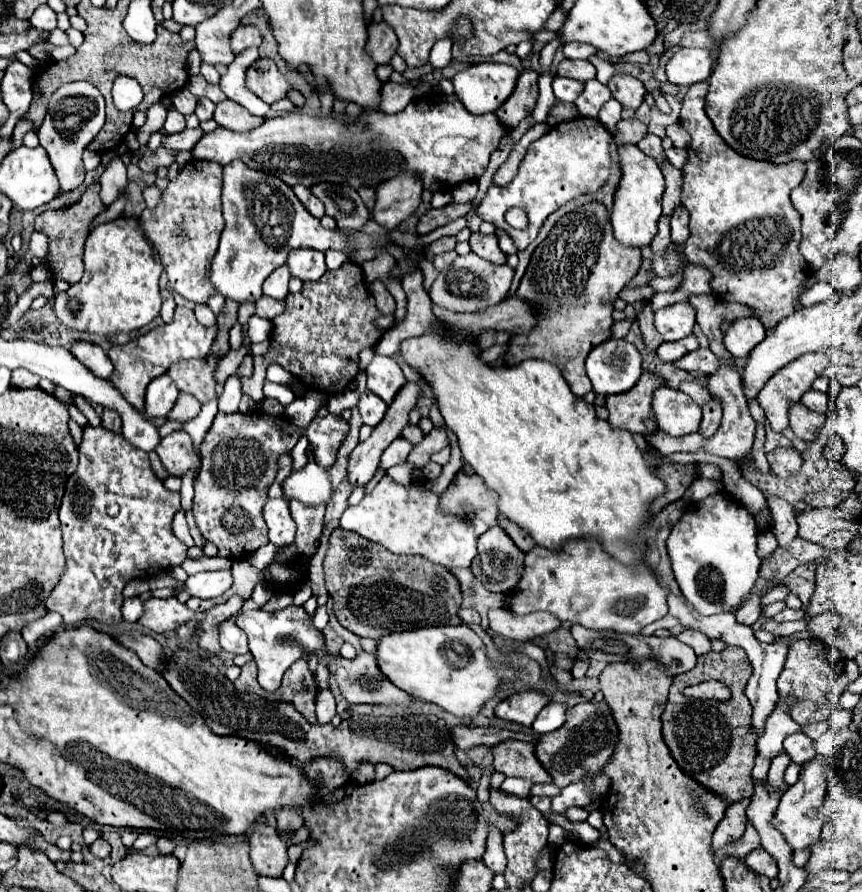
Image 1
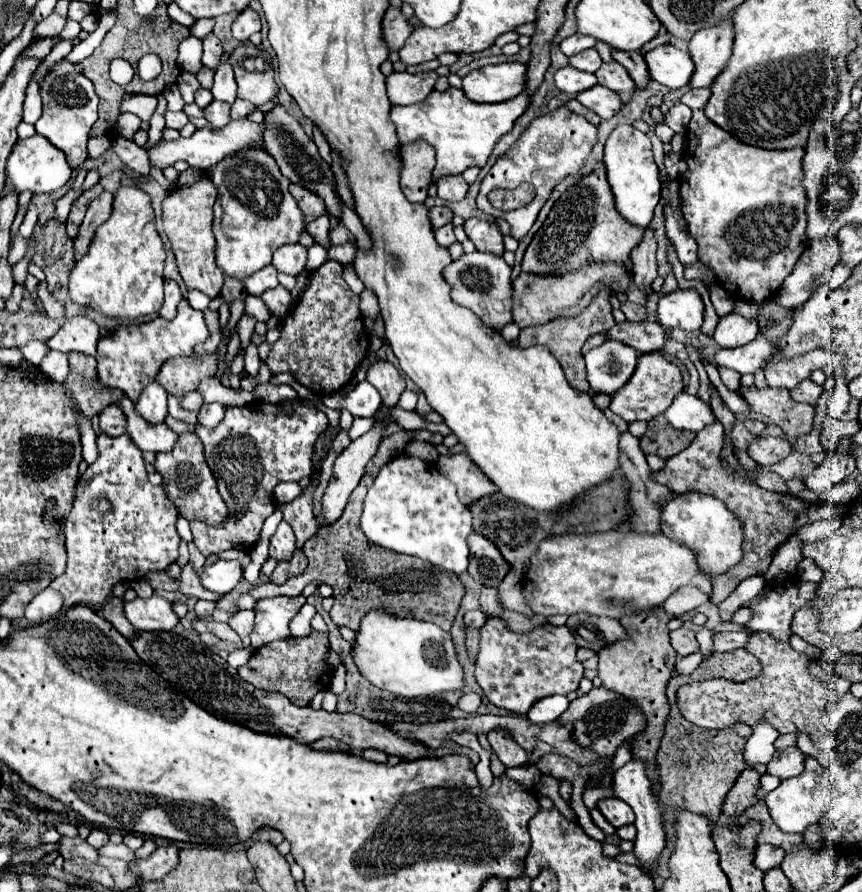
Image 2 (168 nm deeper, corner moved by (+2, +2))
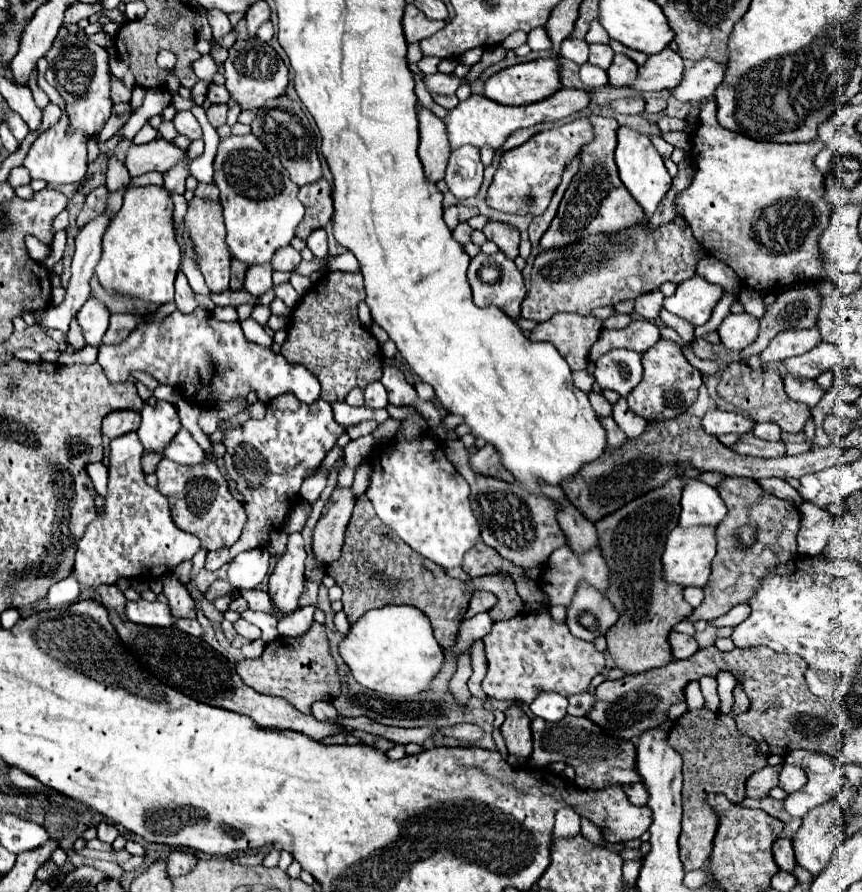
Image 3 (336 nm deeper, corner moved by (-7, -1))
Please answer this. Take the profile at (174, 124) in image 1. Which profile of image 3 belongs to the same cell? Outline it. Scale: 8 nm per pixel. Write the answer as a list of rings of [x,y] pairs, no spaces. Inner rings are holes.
[[[180,111],[176,113],[174,117],[174,127],[180,135],[186,135],[190,141],[194,139],[202,139],[202,129],[200,129],[200,123],[196,121],[196,117],[190,113],[190,111]]]

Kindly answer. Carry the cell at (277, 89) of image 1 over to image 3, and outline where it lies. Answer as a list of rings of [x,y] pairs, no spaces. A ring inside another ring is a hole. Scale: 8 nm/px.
[[[256,37],[236,41],[230,47],[230,57],[226,59],[224,69],[226,69],[224,71],[226,89],[230,91],[230,97],[236,99],[240,109],[260,109],[268,99],[280,97],[288,85],[288,69],[284,61],[268,43],[262,43]]]

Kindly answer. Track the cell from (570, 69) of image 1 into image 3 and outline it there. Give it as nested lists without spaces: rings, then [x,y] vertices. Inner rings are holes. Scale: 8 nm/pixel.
[[[602,43],[590,45],[590,63],[592,65],[608,69],[612,63],[612,57],[614,57],[614,51],[610,49],[610,45],[602,45]]]

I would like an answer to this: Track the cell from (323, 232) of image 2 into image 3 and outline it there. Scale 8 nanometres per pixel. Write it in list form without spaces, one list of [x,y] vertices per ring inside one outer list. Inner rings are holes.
[[[316,229],[316,231],[314,231],[310,237],[308,237],[306,245],[308,245],[308,249],[312,251],[312,255],[314,255],[314,257],[318,257],[318,259],[324,259],[324,257],[328,255],[326,231],[324,231],[324,229]]]

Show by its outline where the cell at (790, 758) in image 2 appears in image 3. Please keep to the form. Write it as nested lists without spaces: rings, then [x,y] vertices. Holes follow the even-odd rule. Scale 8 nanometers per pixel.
[[[784,765],[782,773],[780,773],[780,783],[778,787],[784,789],[788,795],[800,791],[806,785],[806,773],[796,767],[796,765]]]

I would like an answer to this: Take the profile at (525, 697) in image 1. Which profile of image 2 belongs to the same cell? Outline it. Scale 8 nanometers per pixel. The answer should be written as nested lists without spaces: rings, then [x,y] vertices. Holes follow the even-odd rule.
[[[489,618],[481,628],[481,644],[477,656],[477,682],[491,704],[527,716],[529,708],[551,694],[569,694],[579,688],[583,664],[575,658],[577,644],[567,626],[545,624],[527,634],[509,632],[501,618]]]

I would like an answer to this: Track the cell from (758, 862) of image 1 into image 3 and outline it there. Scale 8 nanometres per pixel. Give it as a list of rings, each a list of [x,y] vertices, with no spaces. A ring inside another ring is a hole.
[[[776,839],[774,843],[774,859],[782,871],[792,871],[796,867],[792,839]]]

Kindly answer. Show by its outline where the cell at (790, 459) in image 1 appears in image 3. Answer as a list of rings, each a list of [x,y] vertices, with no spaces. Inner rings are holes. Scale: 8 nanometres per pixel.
[[[744,433],[734,447],[730,447],[732,451],[740,453],[740,455],[752,455],[752,457],[780,457],[786,455],[786,447],[784,443],[774,443],[774,441],[762,441],[758,437],[754,437],[752,433]]]

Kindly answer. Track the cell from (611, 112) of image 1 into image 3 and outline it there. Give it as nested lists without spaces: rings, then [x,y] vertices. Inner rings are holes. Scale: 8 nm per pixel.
[[[620,127],[618,129],[618,147],[616,147],[616,165],[620,171],[622,183],[626,185],[630,195],[640,203],[646,219],[650,219],[672,183],[672,177],[668,175],[660,153],[656,151],[656,147],[652,145],[652,141],[646,135],[642,135],[630,127]]]

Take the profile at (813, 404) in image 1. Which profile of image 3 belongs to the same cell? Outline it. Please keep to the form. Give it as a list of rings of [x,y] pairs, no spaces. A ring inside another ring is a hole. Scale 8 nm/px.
[[[784,375],[784,389],[786,389],[790,399],[806,403],[808,407],[814,407],[824,395],[824,391],[818,387],[816,381],[812,381],[812,379],[796,379],[792,375]]]

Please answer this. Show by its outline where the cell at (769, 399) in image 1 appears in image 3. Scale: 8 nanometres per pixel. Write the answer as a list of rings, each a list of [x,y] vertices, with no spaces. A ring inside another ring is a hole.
[[[824,341],[798,357],[784,359],[784,367],[788,373],[806,379],[816,379],[820,373],[834,369],[838,363],[840,363],[838,347],[834,343],[824,343]]]

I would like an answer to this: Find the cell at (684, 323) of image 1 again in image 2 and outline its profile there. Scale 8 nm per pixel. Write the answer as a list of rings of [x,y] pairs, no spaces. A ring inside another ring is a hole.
[[[675,290],[659,300],[657,318],[663,328],[699,330],[703,324],[703,300],[695,290]]]

